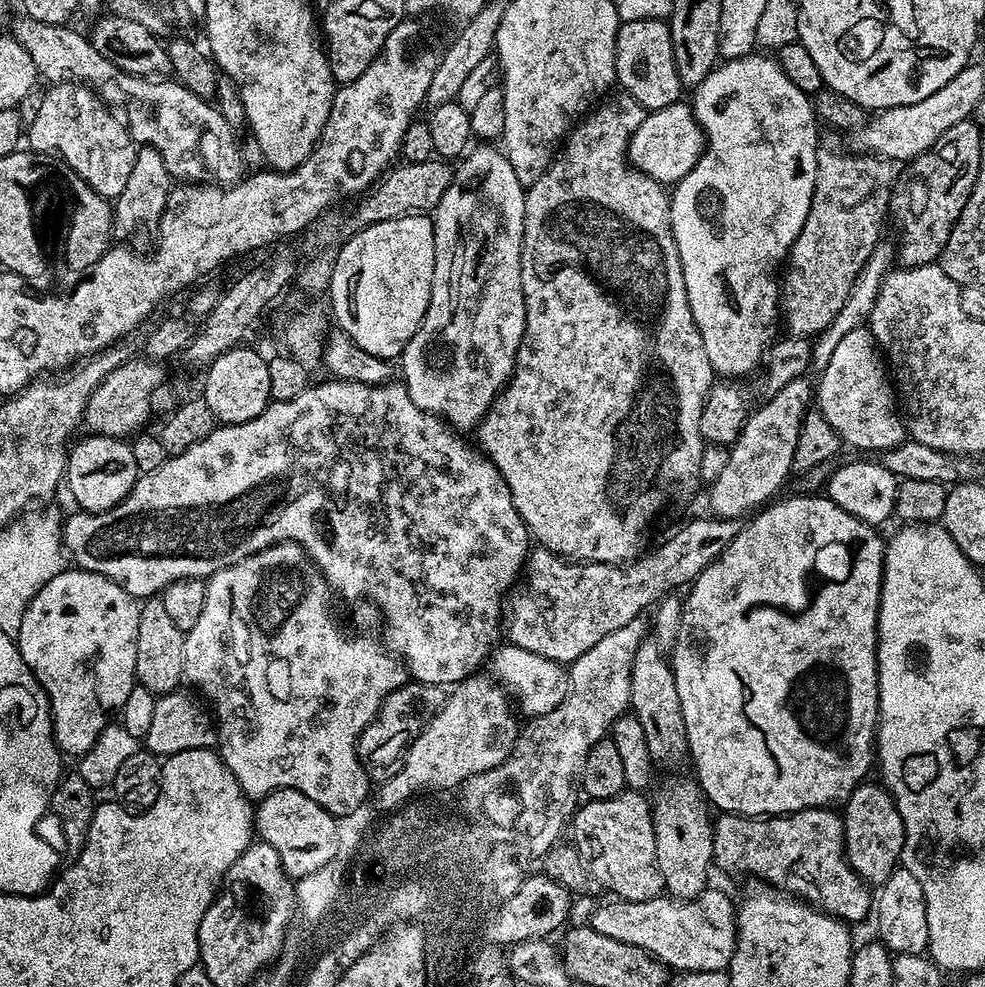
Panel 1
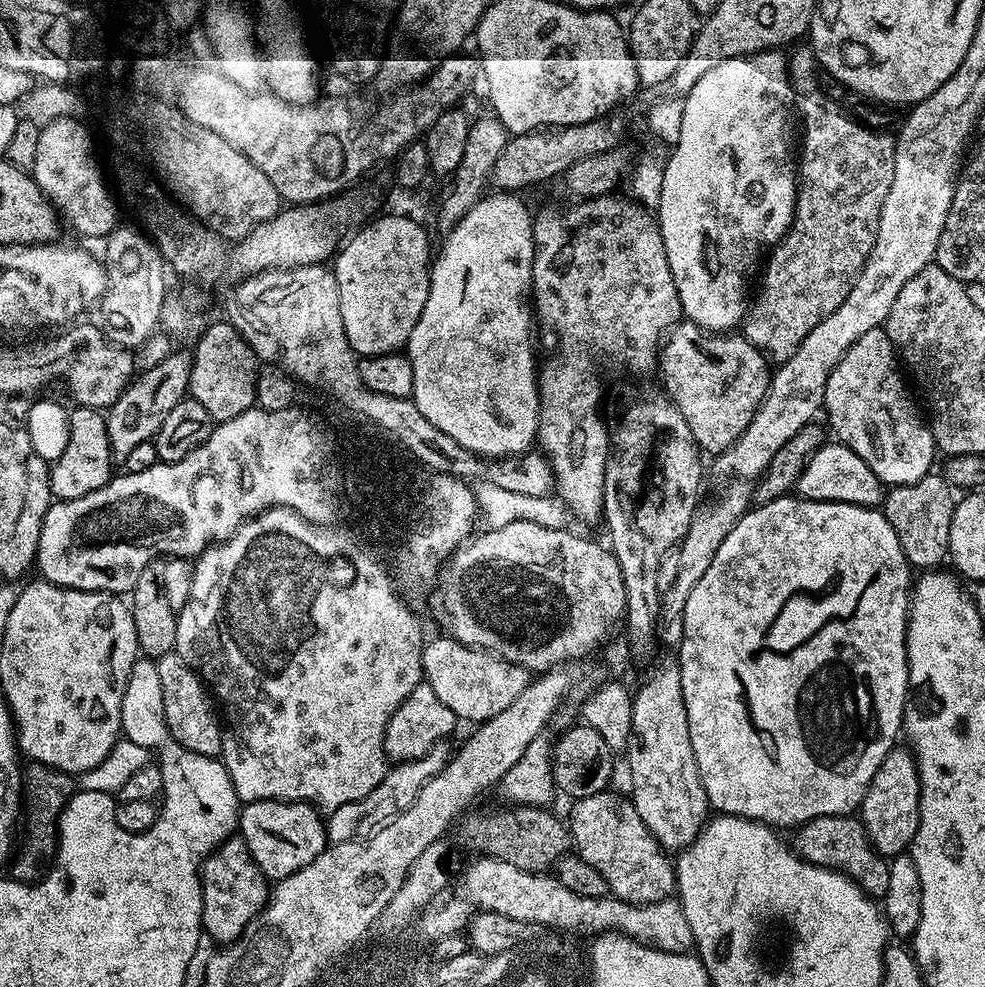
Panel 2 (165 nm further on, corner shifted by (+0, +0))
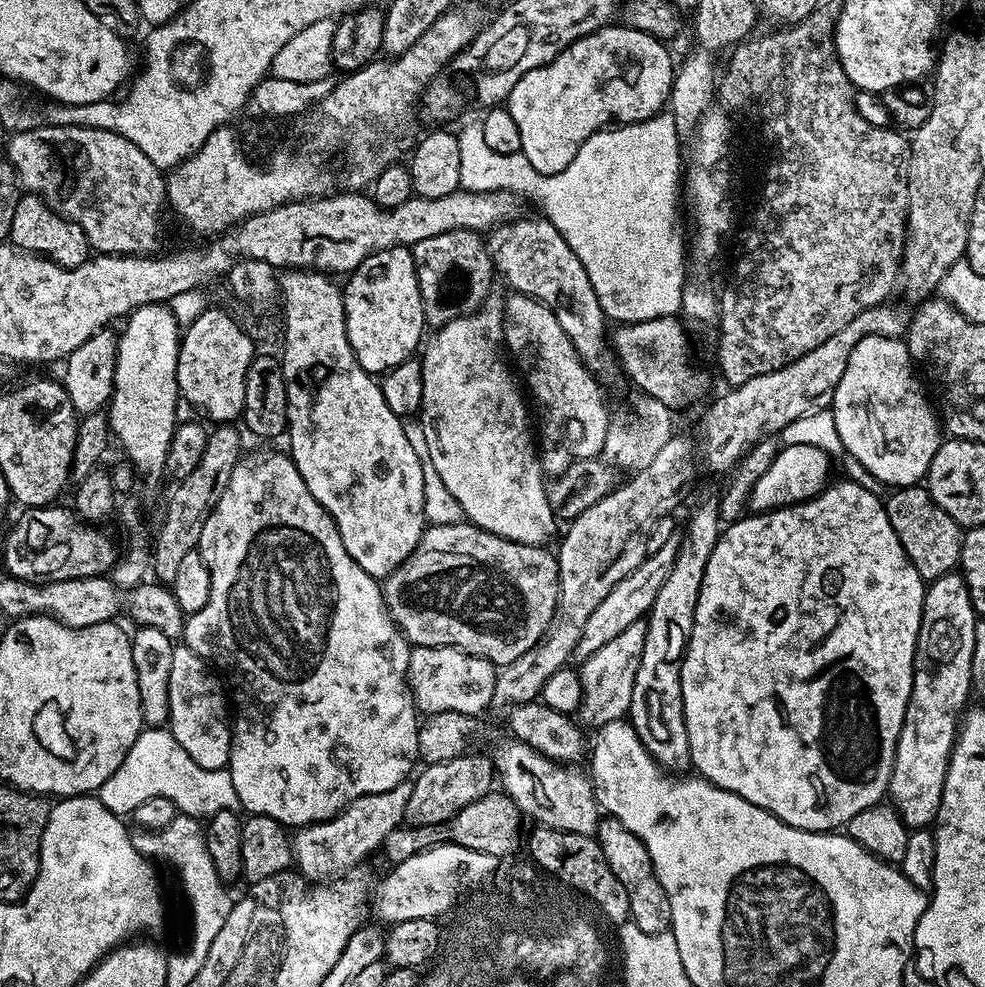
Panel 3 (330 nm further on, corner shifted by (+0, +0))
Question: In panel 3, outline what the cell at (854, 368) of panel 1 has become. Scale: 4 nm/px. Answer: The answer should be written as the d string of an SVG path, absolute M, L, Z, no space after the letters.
M867 336L850 350L846 370L832 395L830 410L845 453L858 458L874 478L892 490L919 485L942 443L937 409L923 387L903 339Z

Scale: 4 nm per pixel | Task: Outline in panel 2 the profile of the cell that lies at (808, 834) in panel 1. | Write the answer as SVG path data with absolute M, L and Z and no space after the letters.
M855 815L819 816L795 829L794 851L812 864L833 868L854 880L857 886L870 897L883 898L890 886L889 861L881 856L868 840L864 825Z

